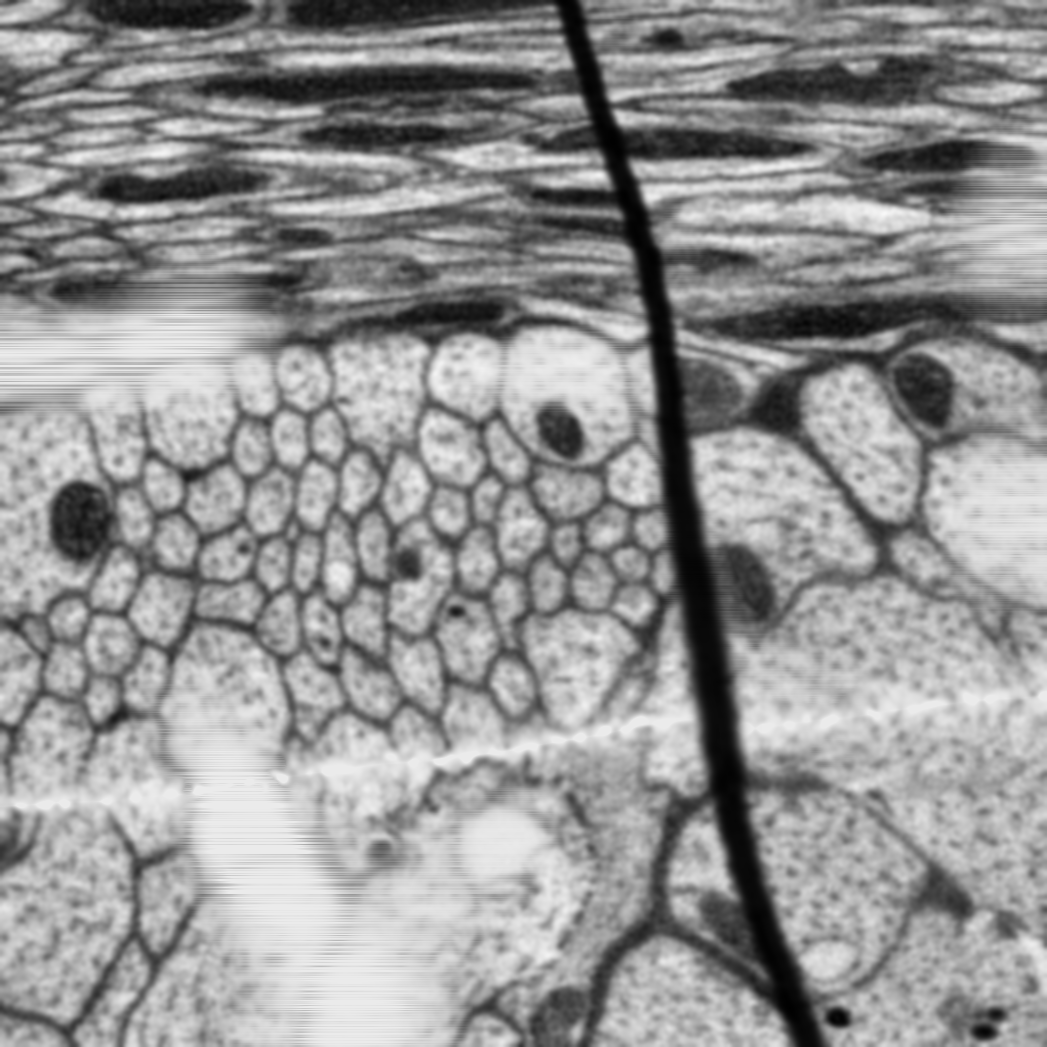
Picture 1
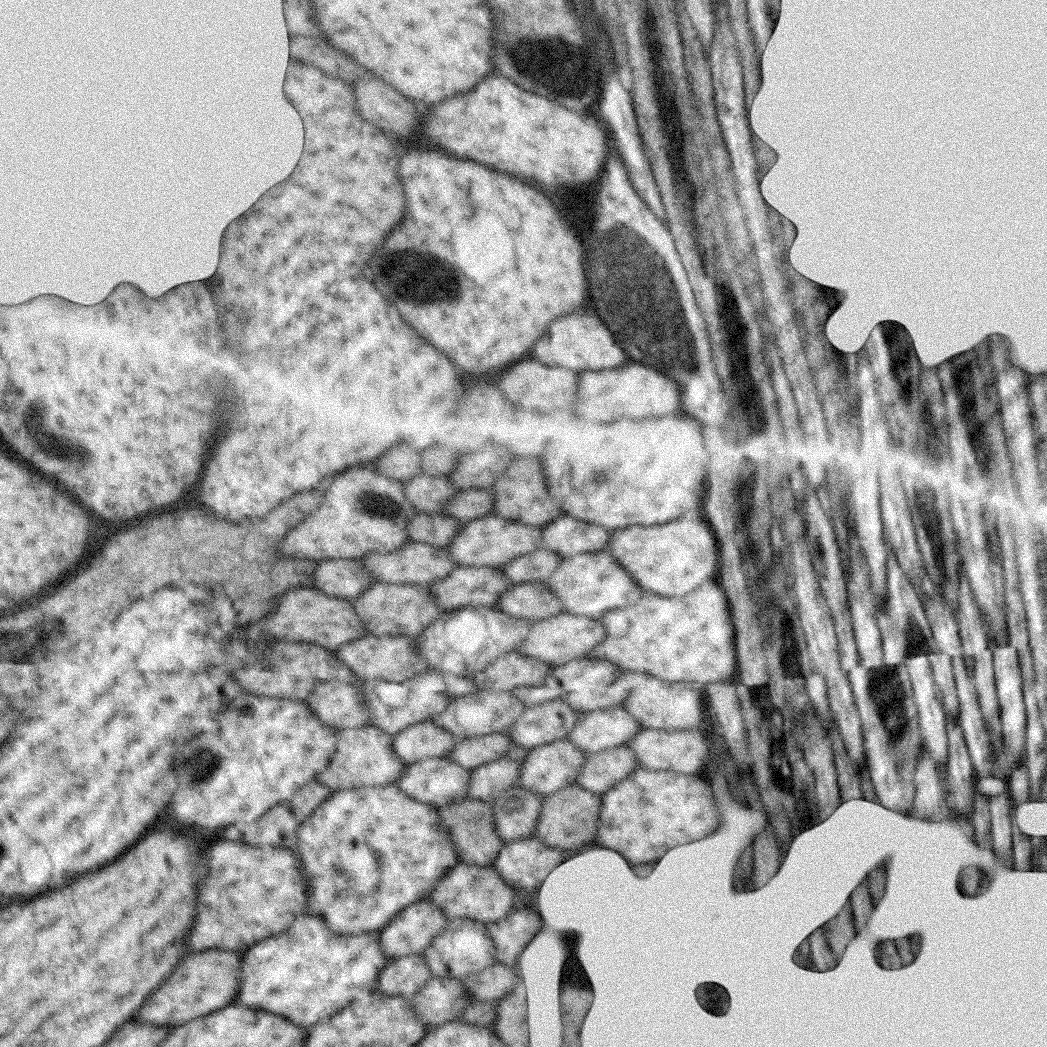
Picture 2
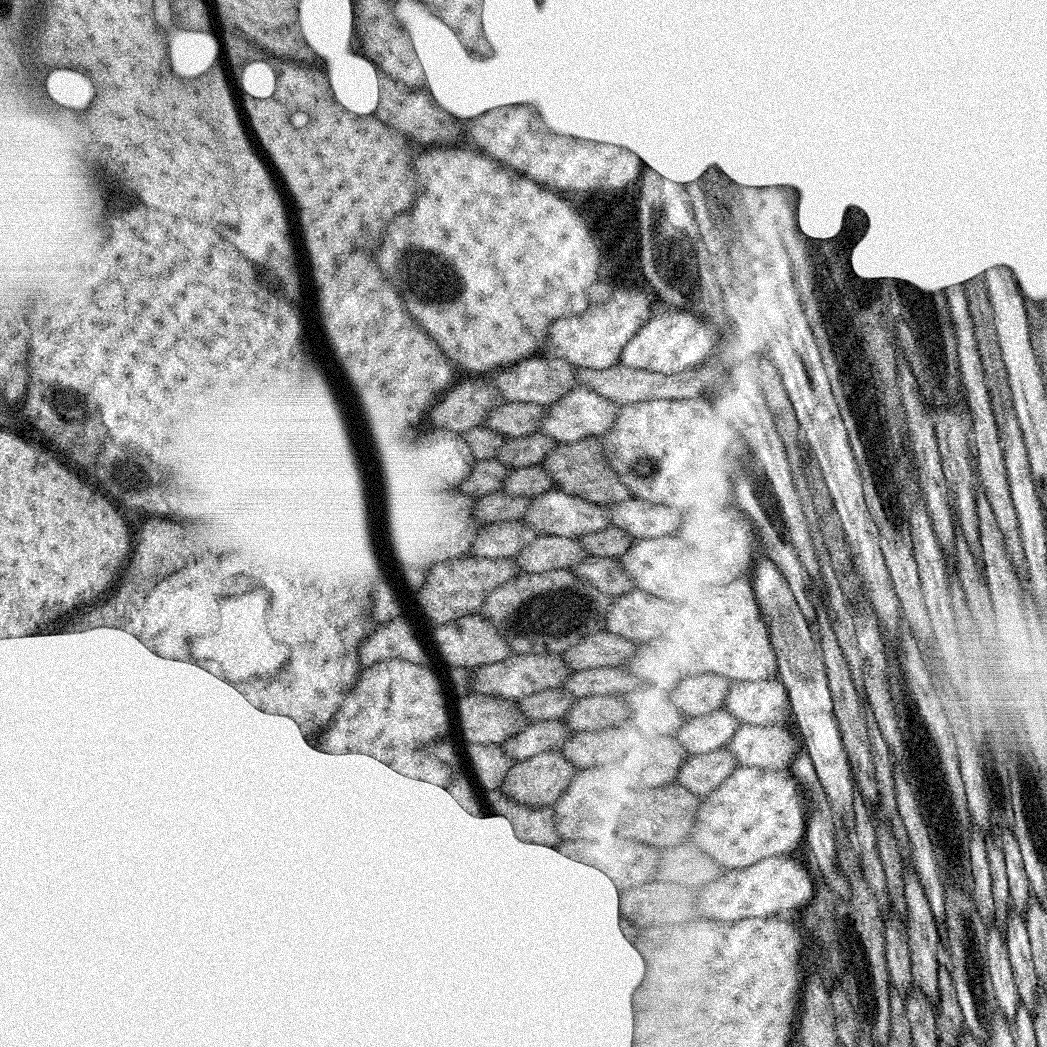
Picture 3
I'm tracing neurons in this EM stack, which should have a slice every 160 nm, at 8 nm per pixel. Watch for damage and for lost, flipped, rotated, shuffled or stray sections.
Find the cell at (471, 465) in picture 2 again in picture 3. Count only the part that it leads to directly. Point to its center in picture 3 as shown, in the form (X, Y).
(527, 449)

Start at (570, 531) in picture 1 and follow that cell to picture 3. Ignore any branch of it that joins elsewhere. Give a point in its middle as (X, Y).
(530, 479)

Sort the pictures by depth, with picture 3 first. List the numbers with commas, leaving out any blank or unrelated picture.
3, 1, 2

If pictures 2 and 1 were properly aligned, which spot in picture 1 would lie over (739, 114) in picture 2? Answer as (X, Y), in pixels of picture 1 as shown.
(839, 246)

